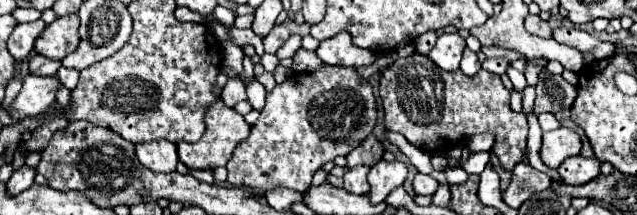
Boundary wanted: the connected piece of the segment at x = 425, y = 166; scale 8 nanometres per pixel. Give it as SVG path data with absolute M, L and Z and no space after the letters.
M385 131L385 135L387 135L387 141L389 143L393 143L393 145L397 145L407 157L409 157L409 161L421 171L421 173L429 173L429 175L433 175L435 173L435 169L431 167L431 157L427 155L427 151L423 151L423 149L417 149L415 145L411 145L403 135L399 135L399 133L393 133L393 131Z

